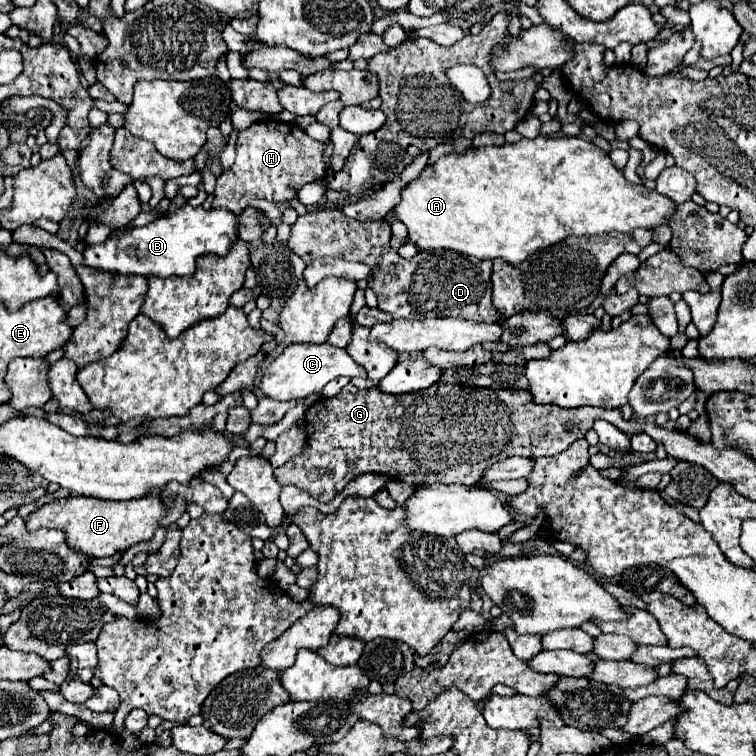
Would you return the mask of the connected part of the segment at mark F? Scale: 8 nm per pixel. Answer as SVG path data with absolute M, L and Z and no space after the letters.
M156 492L146 498L124 500L124 502L110 502L110 500L98 500L98 498L86 498L86 496L68 496L36 508L26 518L26 528L28 530L58 528L66 534L66 544L74 552L102 558L102 556L112 556L118 550L126 550L138 542L152 540L154 532L160 526L174 524L184 512L186 512L186 506L176 506L168 516L166 510L162 510L162 502L158 502Z

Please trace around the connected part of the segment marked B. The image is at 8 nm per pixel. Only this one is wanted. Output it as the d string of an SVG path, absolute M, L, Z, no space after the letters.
M184 204L180 210L172 212L170 216L162 216L156 218L154 222L140 226L140 228L132 228L126 234L108 238L104 244L94 244L88 246L84 250L84 264L92 266L92 268L102 268L102 270L114 270L120 274L140 274L140 276L190 276L196 270L196 260L200 256L206 254L214 254L214 256L226 256L232 246L238 242L238 226L240 226L240 216L232 214L226 208L210 208L204 210L202 206L192 208L188 204Z

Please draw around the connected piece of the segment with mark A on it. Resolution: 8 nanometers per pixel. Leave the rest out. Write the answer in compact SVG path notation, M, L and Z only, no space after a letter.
M536 136L534 140L530 138L522 138L520 142L516 144L502 144L502 146L486 146L486 148L470 148L466 154L458 156L458 154L446 154L444 158L440 158L434 166L434 172L432 168L424 168L422 174L412 180L410 184L406 184L406 188L402 190L402 200L394 206L394 212L398 216L398 220L402 220L408 228L408 240L410 242L416 242L420 250L456 250L460 254L466 254L466 256L474 256L478 260L494 260L494 258L504 258L506 262L510 264L520 264L524 262L530 254L542 250L542 248L548 248L556 242L562 242L566 240L568 236L608 236L612 232L618 232L618 234L630 234L634 232L636 228L646 228L646 230L654 230L656 226L662 226L662 224L668 224L670 216L676 212L676 202L670 200L668 196L664 194L658 194L656 190L648 190L646 186L642 184L632 184L624 178L624 172L620 168L616 168L608 156L608 152L604 152L602 148L598 148L596 144L592 144L590 140L582 138L582 136Z

